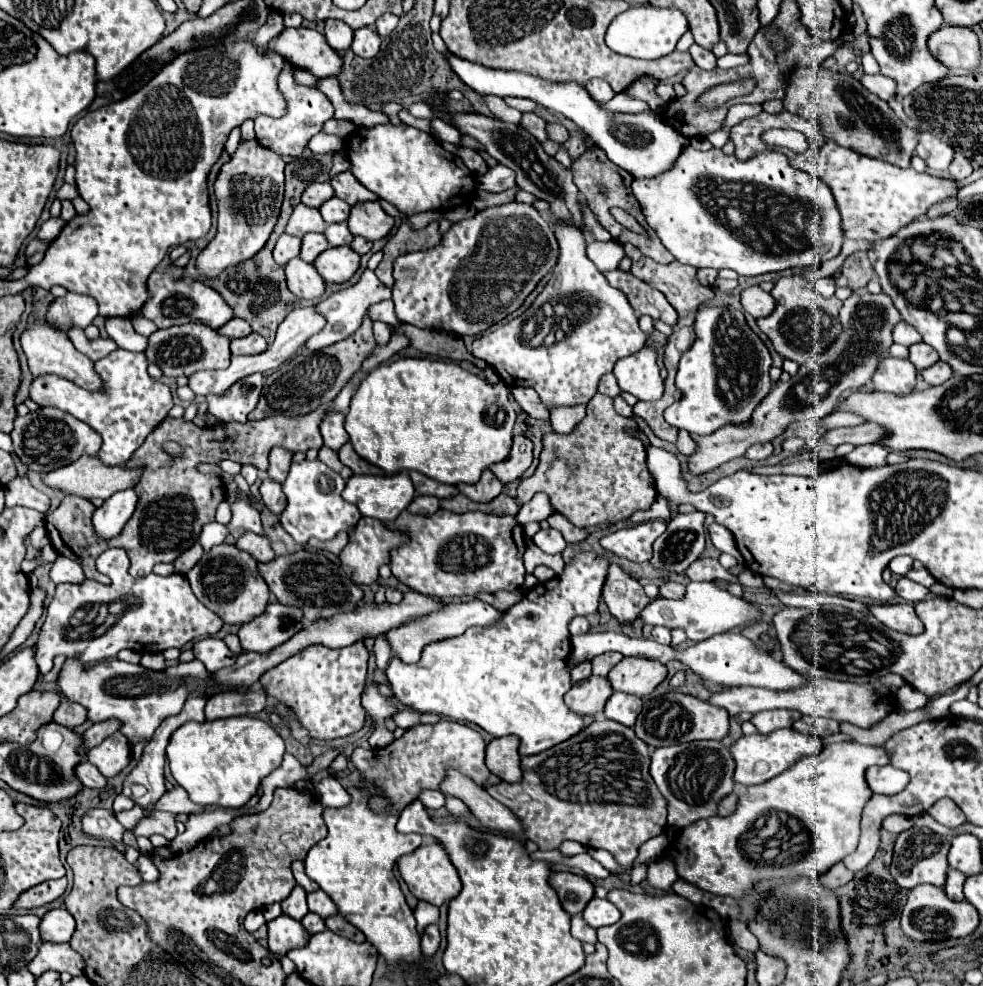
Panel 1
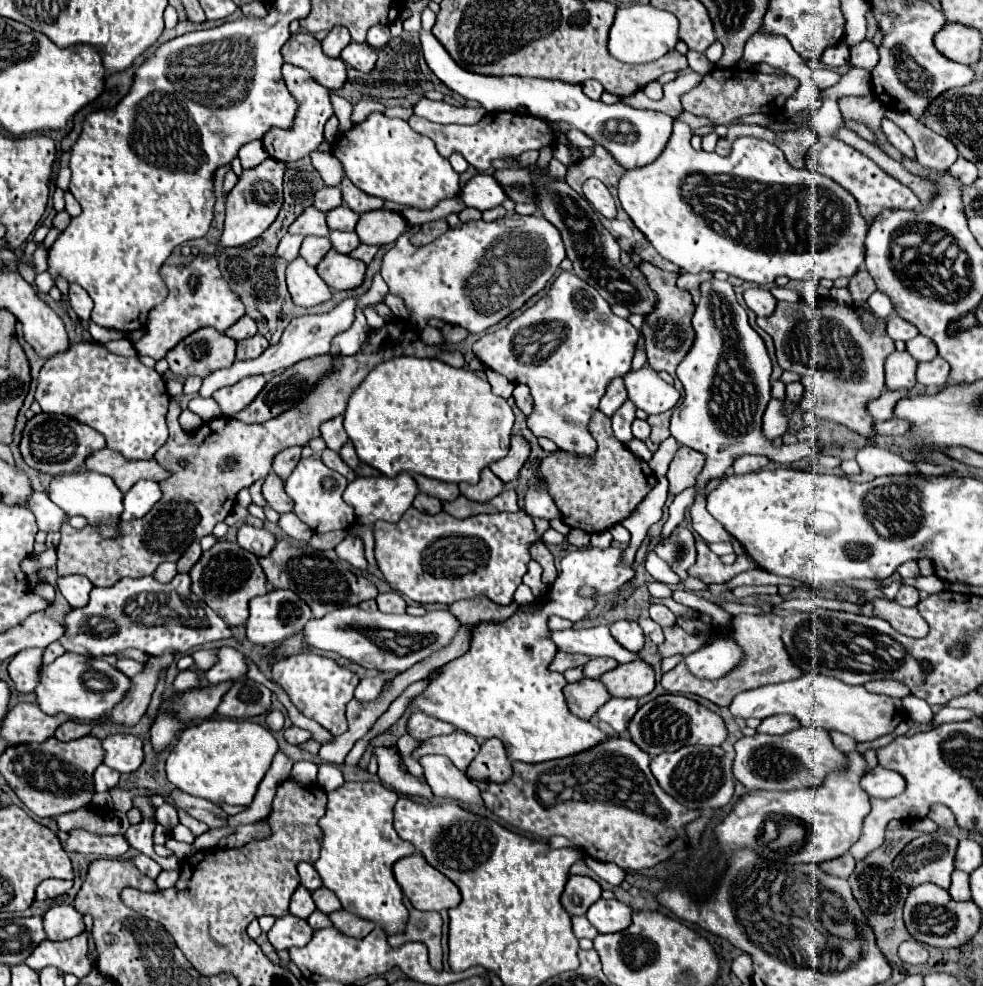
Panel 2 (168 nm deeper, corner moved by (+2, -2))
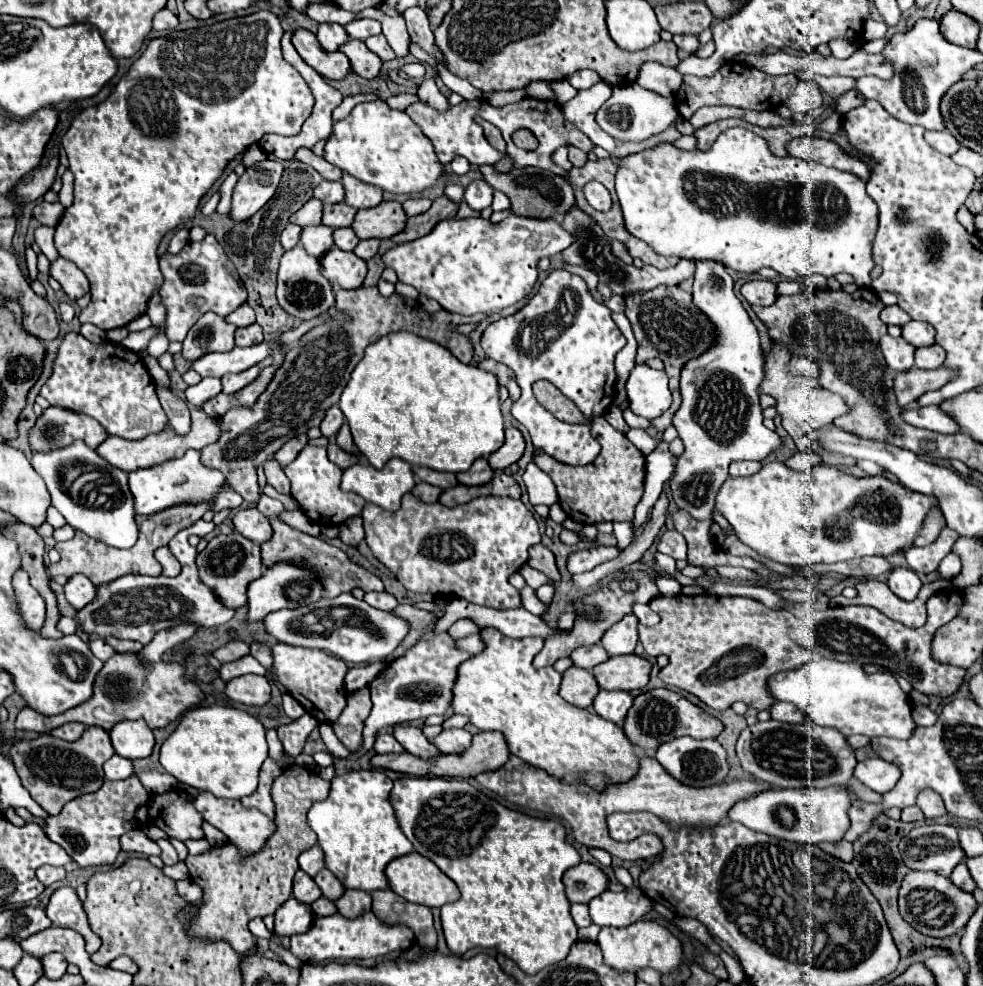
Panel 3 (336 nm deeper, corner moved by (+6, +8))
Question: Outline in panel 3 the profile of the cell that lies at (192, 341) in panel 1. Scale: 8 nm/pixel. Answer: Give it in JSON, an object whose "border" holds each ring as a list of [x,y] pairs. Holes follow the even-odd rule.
{"border":[[[206,312],[188,332],[182,342],[182,356],[188,362],[196,362],[208,352],[228,352],[234,348],[236,326],[228,324],[214,312]]]}

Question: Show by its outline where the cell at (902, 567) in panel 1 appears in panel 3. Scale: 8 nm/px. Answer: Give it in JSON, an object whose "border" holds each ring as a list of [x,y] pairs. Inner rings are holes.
{"border":[[[944,528],[938,536],[938,540],[930,546],[924,546],[924,548],[918,548],[918,546],[912,546],[906,550],[906,562],[908,566],[914,570],[914,572],[922,572],[922,574],[930,574],[930,572],[936,572],[938,570],[938,564],[940,560],[950,554],[950,550],[954,545],[954,542],[958,540],[958,533],[950,528]]]}

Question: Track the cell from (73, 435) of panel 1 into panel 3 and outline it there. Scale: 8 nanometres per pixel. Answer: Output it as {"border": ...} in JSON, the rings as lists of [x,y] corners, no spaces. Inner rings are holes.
{"border":[[[50,406],[30,428],[28,444],[34,452],[50,452],[50,448],[64,448],[76,440],[84,440],[84,444],[94,450],[106,440],[106,436],[108,432],[94,418]]]}

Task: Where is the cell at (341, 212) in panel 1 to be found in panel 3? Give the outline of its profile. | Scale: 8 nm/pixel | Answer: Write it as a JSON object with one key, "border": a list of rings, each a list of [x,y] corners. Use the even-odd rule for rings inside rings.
{"border":[[[344,202],[332,204],[332,206],[324,206],[324,216],[322,216],[322,224],[330,226],[330,228],[340,228],[340,226],[350,226],[354,222],[354,214],[356,210]]]}

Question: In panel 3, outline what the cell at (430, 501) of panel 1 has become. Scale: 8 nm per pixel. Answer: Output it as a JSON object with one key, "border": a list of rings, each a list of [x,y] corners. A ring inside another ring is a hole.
{"border":[[[418,482],[414,488],[412,488],[412,494],[420,500],[424,500],[426,504],[432,504],[432,502],[438,502],[442,490],[432,486],[432,484],[426,484],[426,482]]]}

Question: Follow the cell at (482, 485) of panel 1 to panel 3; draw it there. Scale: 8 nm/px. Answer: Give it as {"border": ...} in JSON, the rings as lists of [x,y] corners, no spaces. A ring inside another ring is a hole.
{"border":[[[480,458],[472,464],[470,470],[466,472],[458,472],[458,482],[464,486],[480,486],[480,484],[488,484],[494,476],[494,470],[490,468],[490,464],[486,462],[486,458]]]}

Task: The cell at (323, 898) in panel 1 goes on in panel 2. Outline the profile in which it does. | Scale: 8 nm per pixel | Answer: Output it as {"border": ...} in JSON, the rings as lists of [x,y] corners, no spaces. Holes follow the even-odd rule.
{"border":[[[318,888],[318,890],[314,890],[312,892],[312,898],[314,898],[314,902],[316,902],[316,908],[320,908],[324,914],[332,914],[332,912],[336,912],[336,910],[340,910],[342,908],[342,904],[340,904],[340,900],[336,898],[336,894],[332,892],[332,890],[328,890],[328,888]]]}

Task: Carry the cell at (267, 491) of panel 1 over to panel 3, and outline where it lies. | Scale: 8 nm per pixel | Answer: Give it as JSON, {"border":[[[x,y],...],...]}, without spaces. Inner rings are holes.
{"border":[[[268,458],[266,460],[264,474],[266,474],[266,480],[268,480],[270,486],[274,486],[282,494],[290,494],[290,482],[288,482],[286,474],[282,472],[282,466],[274,458]]]}

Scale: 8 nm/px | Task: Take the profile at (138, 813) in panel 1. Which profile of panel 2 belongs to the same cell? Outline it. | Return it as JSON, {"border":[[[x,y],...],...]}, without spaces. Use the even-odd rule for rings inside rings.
{"border":[[[74,828],[68,832],[68,840],[62,844],[66,852],[80,852],[80,854],[96,854],[100,858],[120,858],[130,848],[122,834],[104,836],[94,834],[86,828]]]}

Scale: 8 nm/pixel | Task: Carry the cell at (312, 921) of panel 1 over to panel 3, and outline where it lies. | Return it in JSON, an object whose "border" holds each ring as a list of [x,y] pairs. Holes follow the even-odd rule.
{"border":[[[318,898],[316,902],[312,902],[312,904],[310,904],[310,908],[312,908],[314,916],[330,916],[330,914],[334,914],[334,912],[336,912],[334,902],[324,900],[324,898]]]}

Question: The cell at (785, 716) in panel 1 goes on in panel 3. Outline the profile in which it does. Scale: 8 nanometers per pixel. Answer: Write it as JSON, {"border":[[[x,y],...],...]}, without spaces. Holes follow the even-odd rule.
{"border":[[[774,702],[770,708],[770,716],[778,722],[790,722],[790,724],[802,724],[806,720],[806,716],[788,702]]]}

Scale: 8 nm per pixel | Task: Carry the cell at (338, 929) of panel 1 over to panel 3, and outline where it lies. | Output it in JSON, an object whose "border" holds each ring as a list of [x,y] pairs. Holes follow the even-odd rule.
{"border":[[[346,890],[344,896],[340,896],[340,900],[334,902],[338,908],[338,914],[346,916],[346,918],[358,918],[364,912],[370,910],[370,894],[362,892],[362,890]]]}

